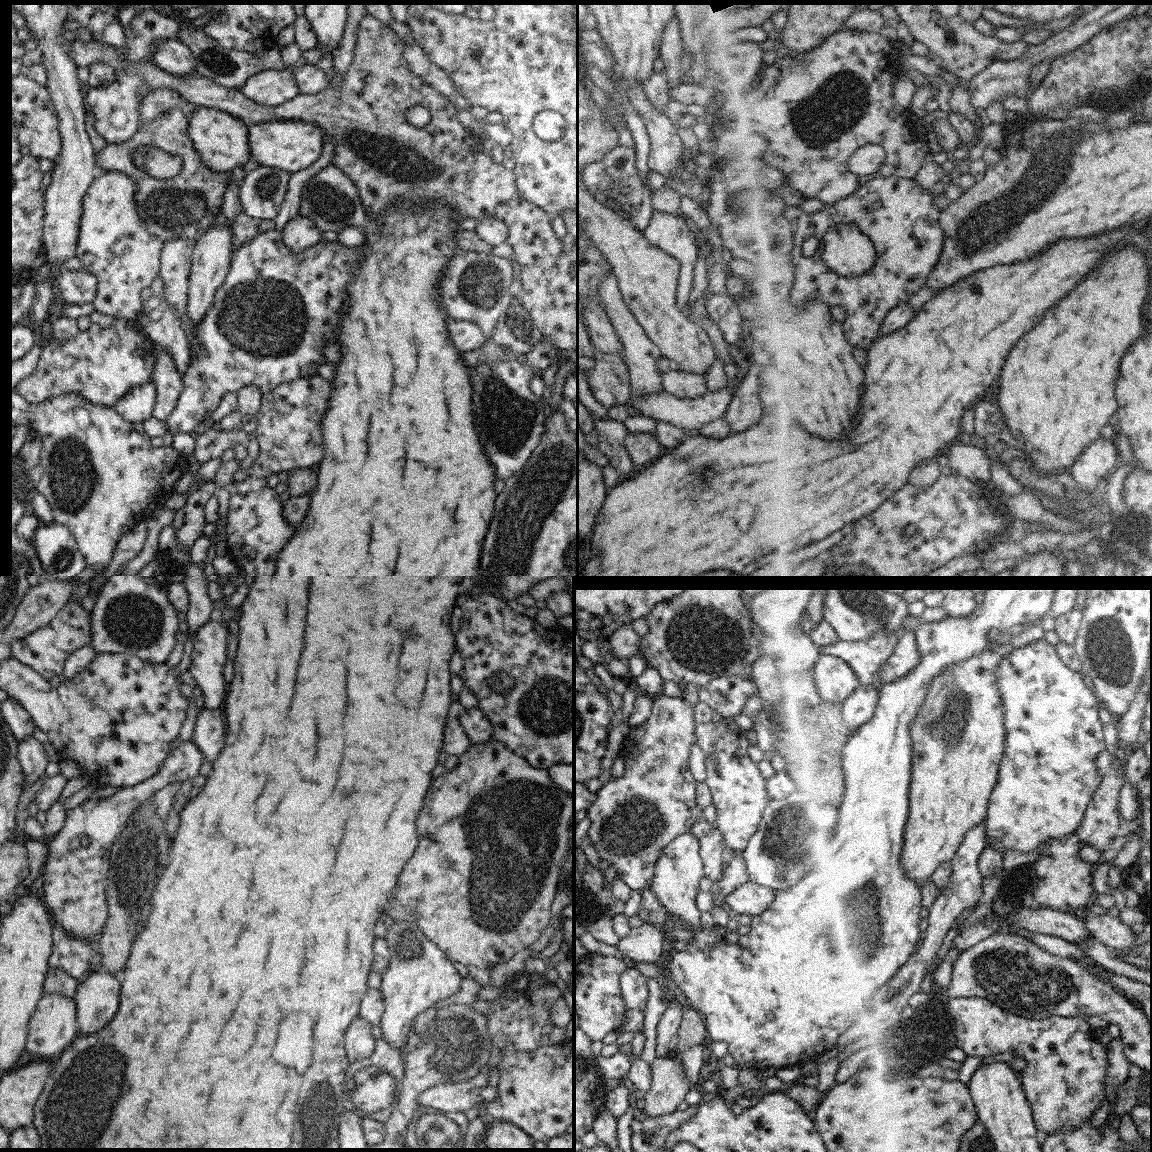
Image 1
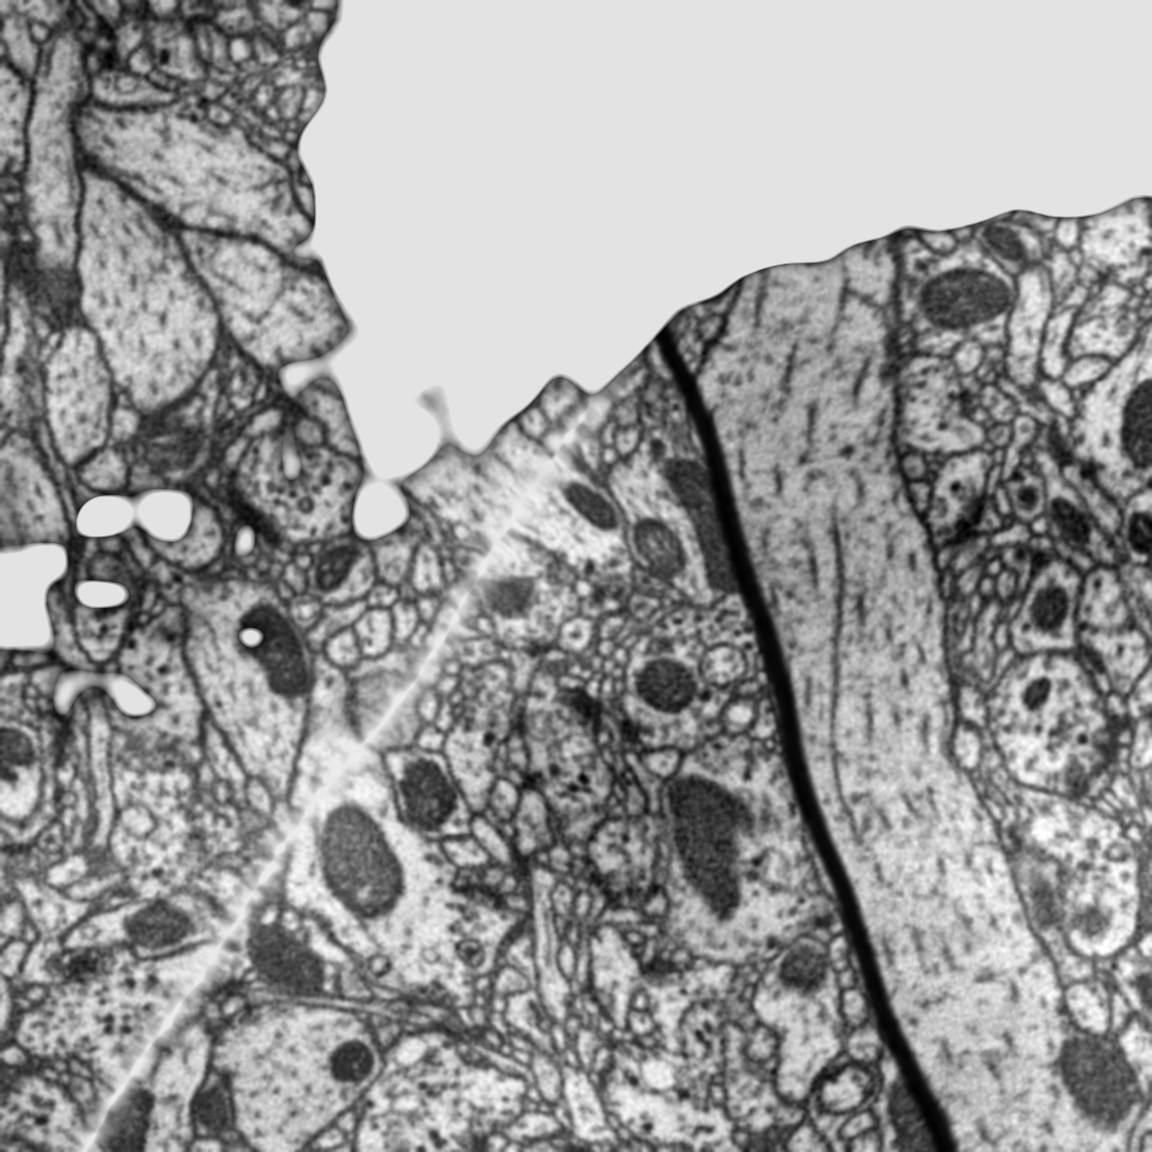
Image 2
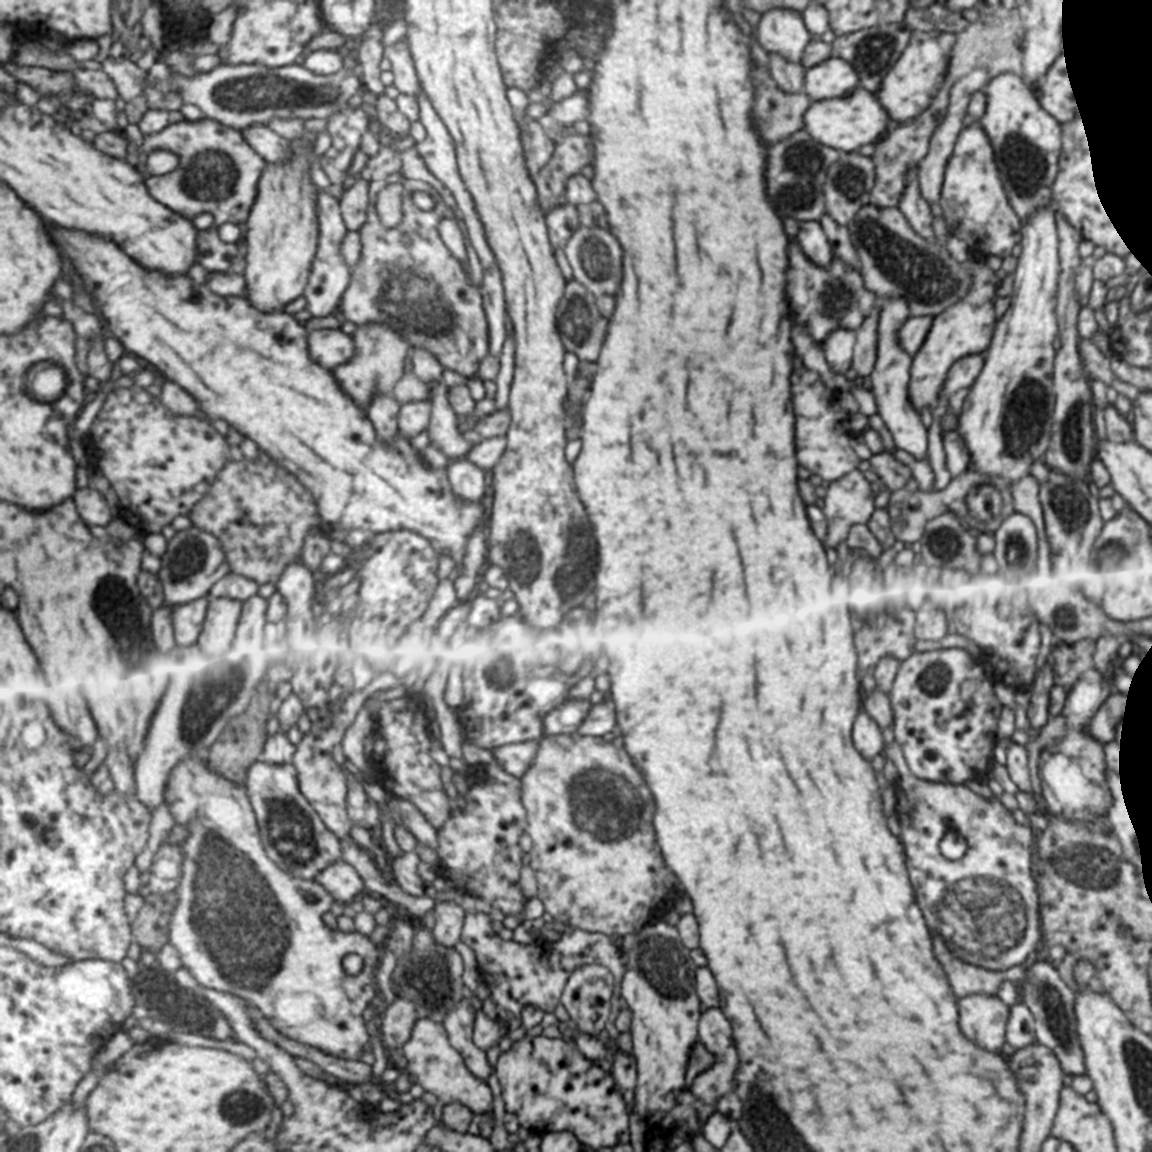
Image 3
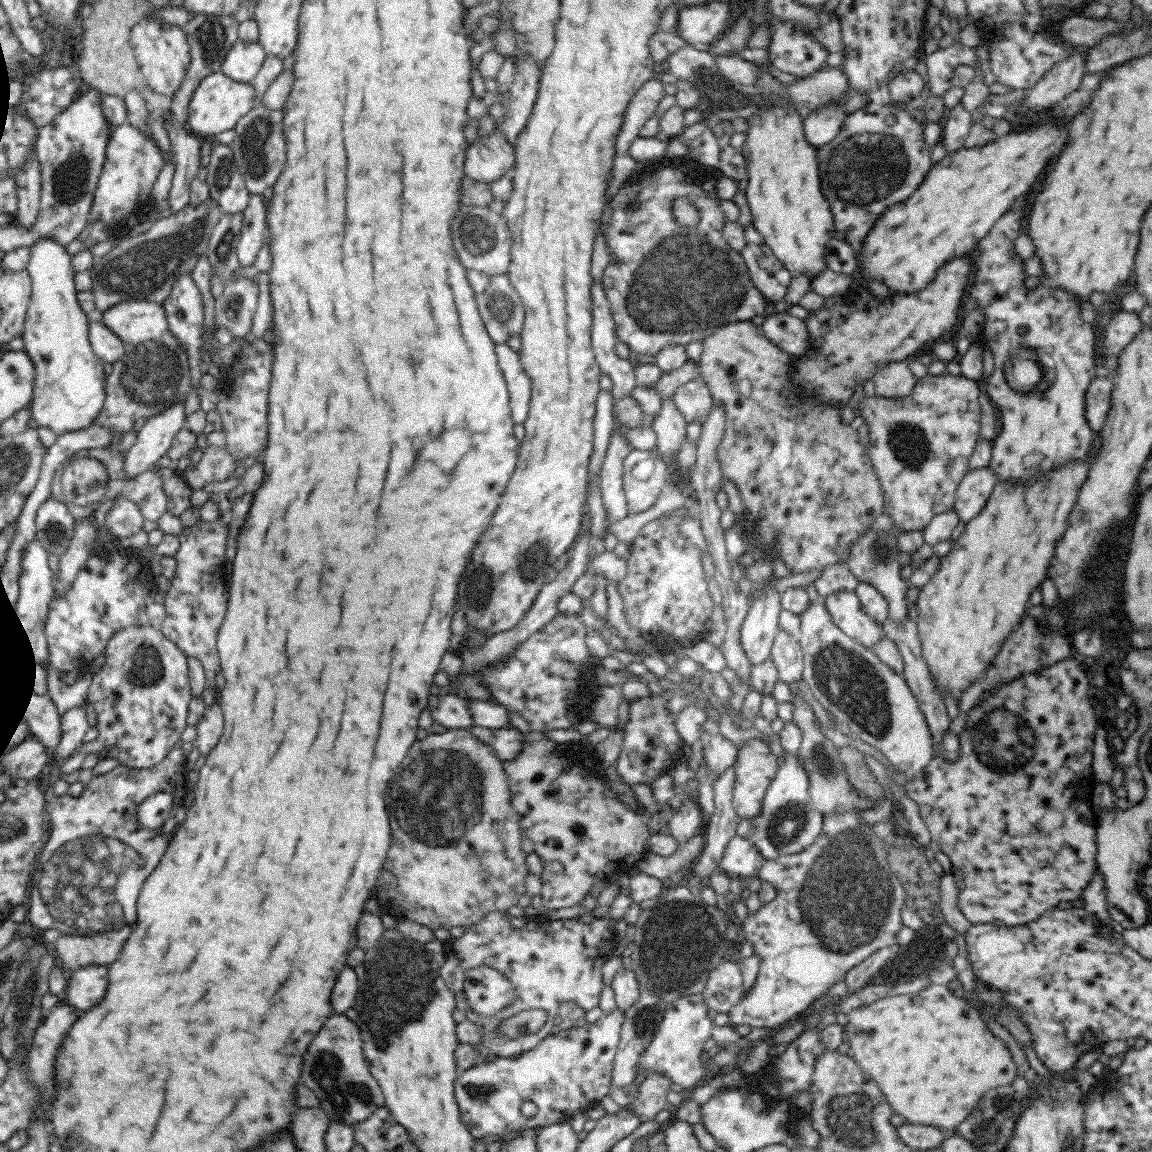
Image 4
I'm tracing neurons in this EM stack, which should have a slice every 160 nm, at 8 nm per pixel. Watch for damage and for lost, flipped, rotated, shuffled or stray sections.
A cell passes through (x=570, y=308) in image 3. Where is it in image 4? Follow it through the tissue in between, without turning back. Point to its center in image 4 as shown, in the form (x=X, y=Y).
(x=501, y=310)

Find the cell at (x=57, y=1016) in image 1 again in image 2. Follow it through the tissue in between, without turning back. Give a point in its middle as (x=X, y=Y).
(x=1142, y=1052)

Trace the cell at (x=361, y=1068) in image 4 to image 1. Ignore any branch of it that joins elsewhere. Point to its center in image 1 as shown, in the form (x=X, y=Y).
(x=359, y=1043)

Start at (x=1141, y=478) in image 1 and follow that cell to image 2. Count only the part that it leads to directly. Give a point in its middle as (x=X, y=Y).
(x=107, y=472)

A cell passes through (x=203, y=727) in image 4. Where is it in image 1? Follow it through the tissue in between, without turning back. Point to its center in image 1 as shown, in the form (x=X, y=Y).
(x=209, y=734)

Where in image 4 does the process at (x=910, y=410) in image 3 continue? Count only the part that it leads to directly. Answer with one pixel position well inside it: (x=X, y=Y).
(x=155, y=435)

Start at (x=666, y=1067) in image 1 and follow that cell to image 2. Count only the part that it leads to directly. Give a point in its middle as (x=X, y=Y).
(x=549, y=1076)

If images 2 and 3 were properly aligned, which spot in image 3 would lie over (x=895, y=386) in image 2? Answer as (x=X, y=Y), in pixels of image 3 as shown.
(x=778, y=399)

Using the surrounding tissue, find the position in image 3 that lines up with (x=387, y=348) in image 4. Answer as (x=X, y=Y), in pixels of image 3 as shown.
(x=687, y=374)

